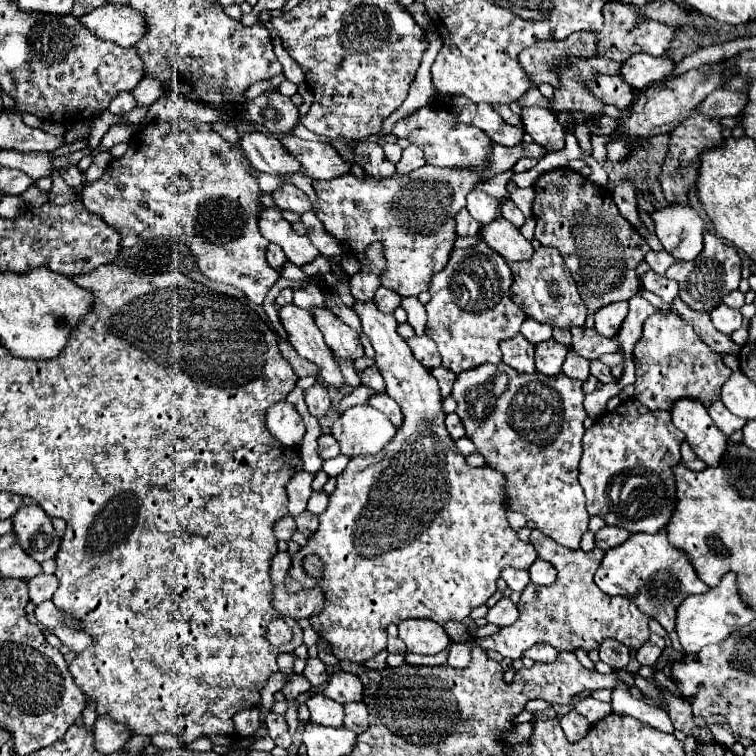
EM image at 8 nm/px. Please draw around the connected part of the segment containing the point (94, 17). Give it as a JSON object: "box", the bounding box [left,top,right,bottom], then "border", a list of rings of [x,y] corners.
{"box":[79,4,145,46],"border":[[[105,4],[79,18],[99,40],[111,40],[119,46],[133,46],[145,34],[145,20],[139,12],[121,4]]]}

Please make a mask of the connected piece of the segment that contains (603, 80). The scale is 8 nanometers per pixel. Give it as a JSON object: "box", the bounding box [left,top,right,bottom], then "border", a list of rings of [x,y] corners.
{"box":[589,76,633,108],"border":[[[597,76],[589,84],[589,88],[605,104],[613,104],[613,106],[619,106],[619,108],[629,106],[629,102],[633,98],[631,86],[627,86],[627,82],[623,82],[623,78],[619,78],[619,76]]]}

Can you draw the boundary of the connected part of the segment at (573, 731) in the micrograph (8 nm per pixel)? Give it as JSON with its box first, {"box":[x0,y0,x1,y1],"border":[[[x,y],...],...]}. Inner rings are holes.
{"box":[561,710,591,742],"border":[[[571,710],[569,714],[565,714],[561,718],[561,728],[563,728],[563,732],[565,732],[569,742],[579,742],[587,734],[591,724],[577,710]]]}

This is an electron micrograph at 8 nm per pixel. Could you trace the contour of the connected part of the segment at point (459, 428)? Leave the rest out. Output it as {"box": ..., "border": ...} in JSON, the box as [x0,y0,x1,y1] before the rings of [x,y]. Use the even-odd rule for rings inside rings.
{"box":[445,412,465,440],"border":[[[455,412],[447,414],[445,424],[447,424],[447,432],[451,434],[453,440],[459,440],[459,438],[465,436],[465,428],[463,428],[463,424],[461,424],[461,420],[459,420],[459,416]]]}

